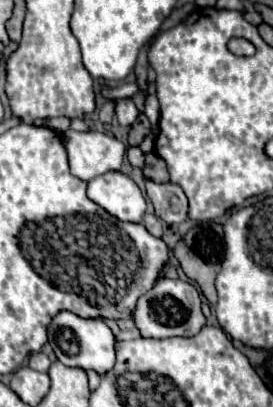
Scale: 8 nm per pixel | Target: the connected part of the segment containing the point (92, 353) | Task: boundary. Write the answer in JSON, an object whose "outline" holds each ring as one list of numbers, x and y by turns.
{"outline":[[60,311,48,325,48,343,52,345,58,361,68,367,94,369,100,375,114,367,114,333,102,319,84,319,70,311]]}

